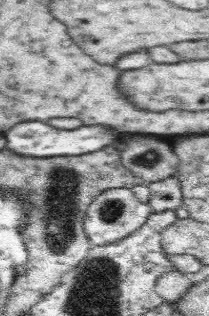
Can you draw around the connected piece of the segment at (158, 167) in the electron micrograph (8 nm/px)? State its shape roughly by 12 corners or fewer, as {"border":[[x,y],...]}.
{"border":[[130,134],[121,161],[134,178],[154,184],[174,176],[170,143]]}

